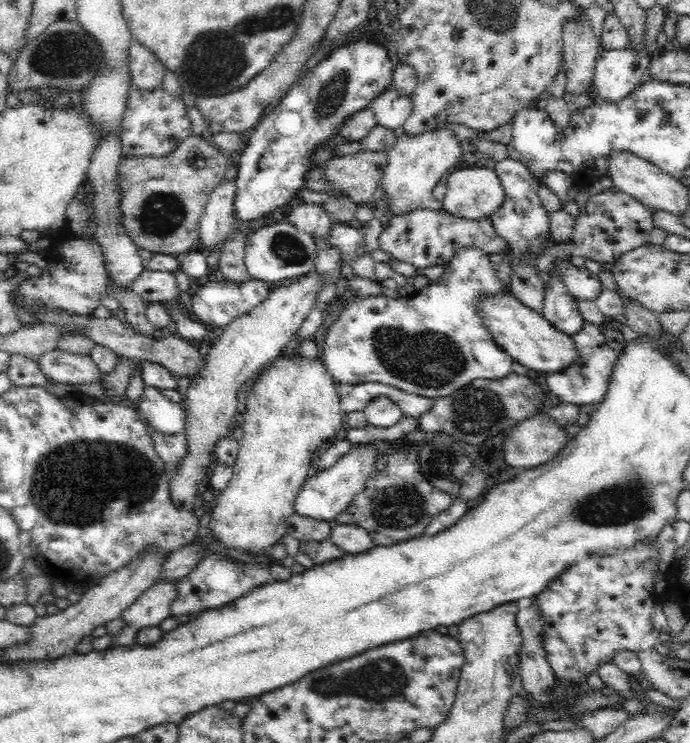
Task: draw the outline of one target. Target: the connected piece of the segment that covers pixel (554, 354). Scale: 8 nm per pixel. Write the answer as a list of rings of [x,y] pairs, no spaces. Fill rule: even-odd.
[[[503,295],[483,299],[478,307],[480,307],[485,324],[493,332],[494,339],[504,347],[515,362],[526,366],[530,370],[530,374],[532,372],[558,373],[582,362],[578,345],[572,336],[559,330],[534,309],[521,304],[516,297]]]

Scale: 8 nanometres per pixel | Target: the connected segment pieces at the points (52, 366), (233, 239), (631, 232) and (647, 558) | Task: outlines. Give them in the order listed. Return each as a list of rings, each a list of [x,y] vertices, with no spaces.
[[[56,349],[38,357],[37,363],[44,376],[58,384],[80,385],[102,380],[89,356],[74,356]]]
[[[241,230],[229,236],[229,239],[222,244],[219,270],[224,274],[225,280],[236,285],[242,285],[254,280],[248,273],[245,258],[246,234]]]
[[[612,187],[591,195],[580,208],[570,239],[586,260],[614,264],[626,252],[647,244],[646,237],[652,229],[649,209],[629,194]]]
[[[653,543],[636,544],[616,556],[590,556],[584,562],[572,564],[572,568],[554,580],[542,594],[535,596],[544,619],[546,659],[550,661],[559,685],[570,684],[570,688],[582,685],[601,662],[612,661],[618,649],[638,652],[640,639],[651,631],[650,615],[656,598],[660,597],[653,591],[652,584],[653,576],[658,573],[656,561]]]

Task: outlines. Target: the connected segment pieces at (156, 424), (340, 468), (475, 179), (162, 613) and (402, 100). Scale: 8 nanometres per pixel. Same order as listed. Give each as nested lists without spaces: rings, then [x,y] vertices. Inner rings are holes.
[[[146,389],[140,396],[139,414],[145,424],[160,436],[176,436],[186,432],[186,410],[181,404],[172,402],[159,390]]]
[[[356,444],[328,470],[318,470],[314,476],[308,477],[304,482],[304,486],[302,486],[302,490],[298,492],[298,496],[295,498],[295,514],[312,520],[332,522],[348,508],[358,491],[364,488],[366,477],[375,465],[377,454],[378,449],[374,445]]]
[[[459,167],[450,170],[446,180],[447,190],[442,199],[443,210],[459,217],[476,220],[488,218],[504,204],[504,187],[494,169],[486,167]]]
[[[154,583],[145,590],[126,610],[121,612],[122,626],[118,634],[110,638],[111,648],[135,646],[136,636],[142,628],[154,628],[169,617],[169,604],[175,597],[175,584]]]
[[[392,84],[384,90],[384,93],[374,98],[369,109],[374,113],[378,126],[394,131],[395,128],[400,128],[408,118],[411,99],[408,96],[402,96]]]

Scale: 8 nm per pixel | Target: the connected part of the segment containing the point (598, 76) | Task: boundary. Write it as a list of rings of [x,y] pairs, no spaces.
[[[628,48],[620,51],[601,50],[594,74],[593,94],[604,102],[618,104],[642,85],[651,58]]]

